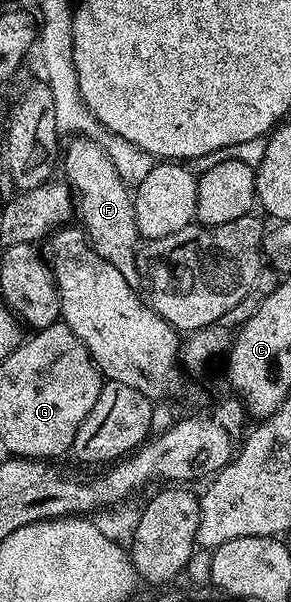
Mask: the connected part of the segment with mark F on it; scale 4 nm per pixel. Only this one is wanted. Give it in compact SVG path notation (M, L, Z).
M73 139L65 149L64 180L75 194L75 209L94 251L111 263L133 283L138 280L136 255L139 234L135 223L135 207L130 186L119 177L115 164L108 157L102 142L97 139Z

